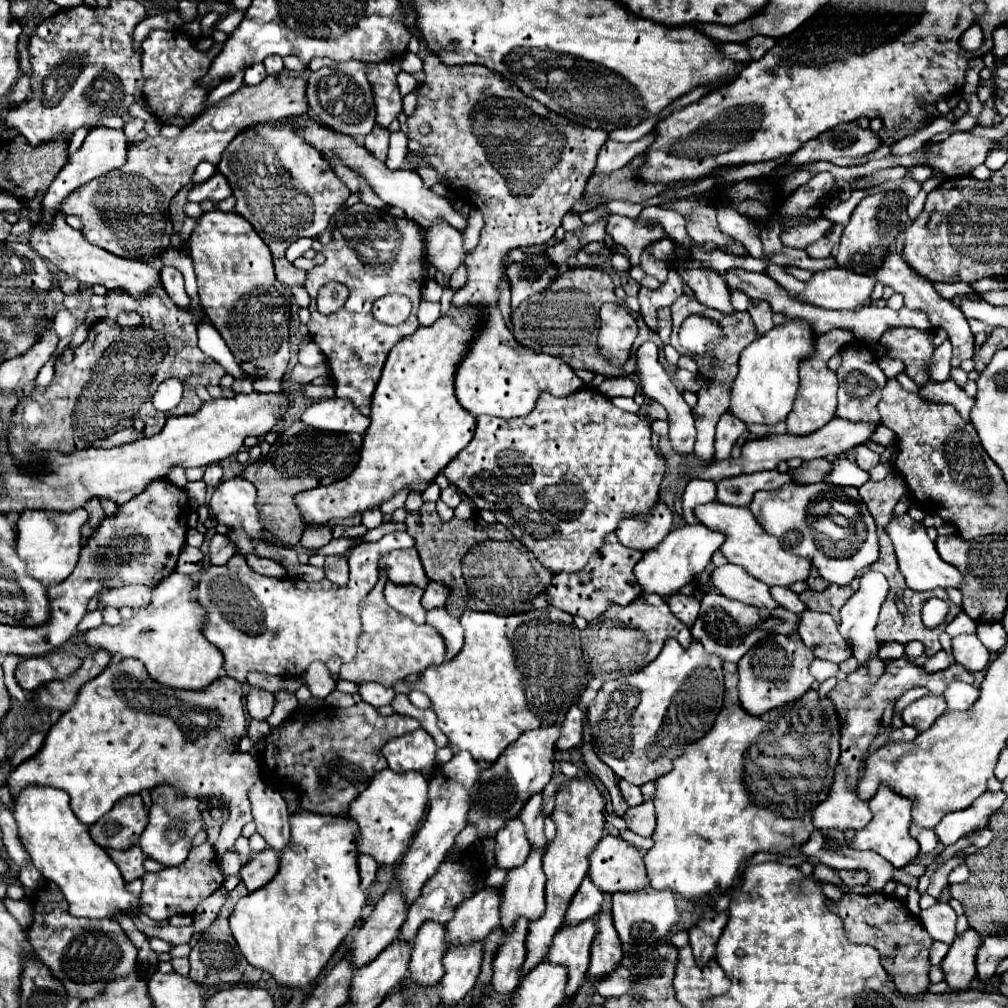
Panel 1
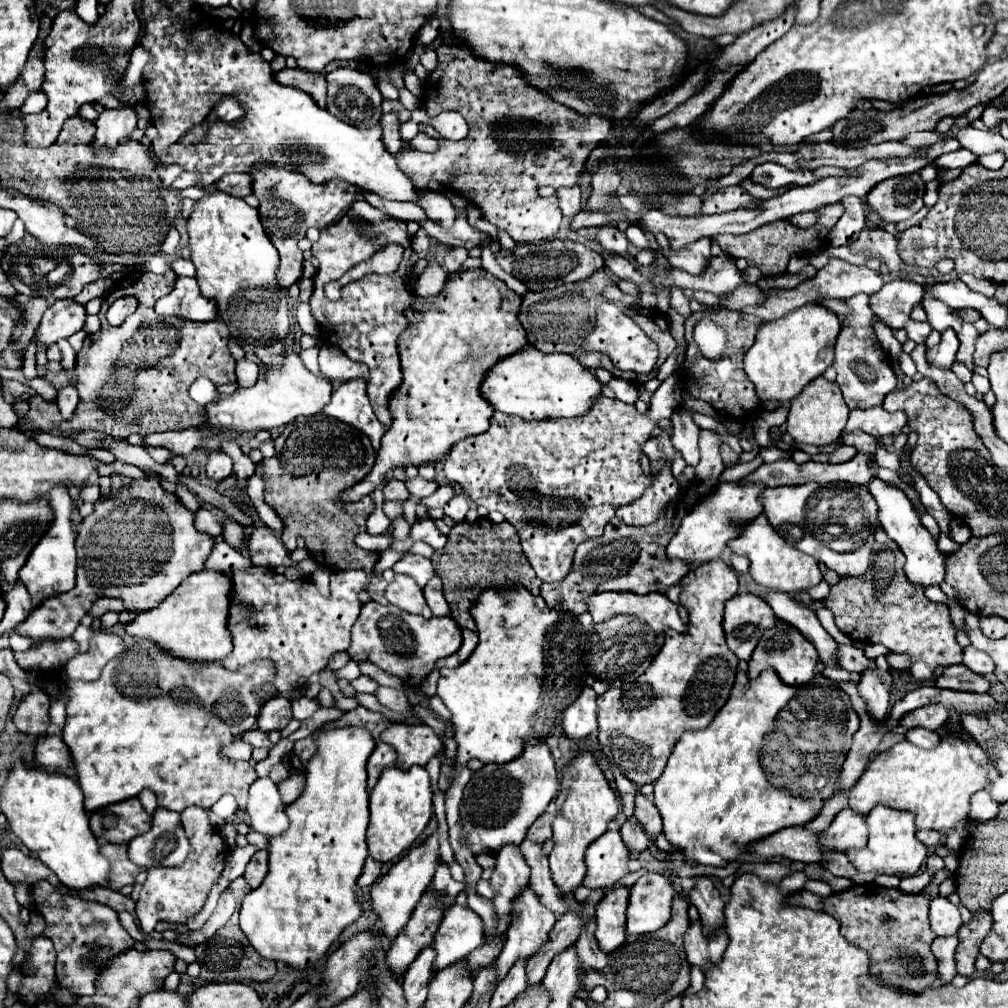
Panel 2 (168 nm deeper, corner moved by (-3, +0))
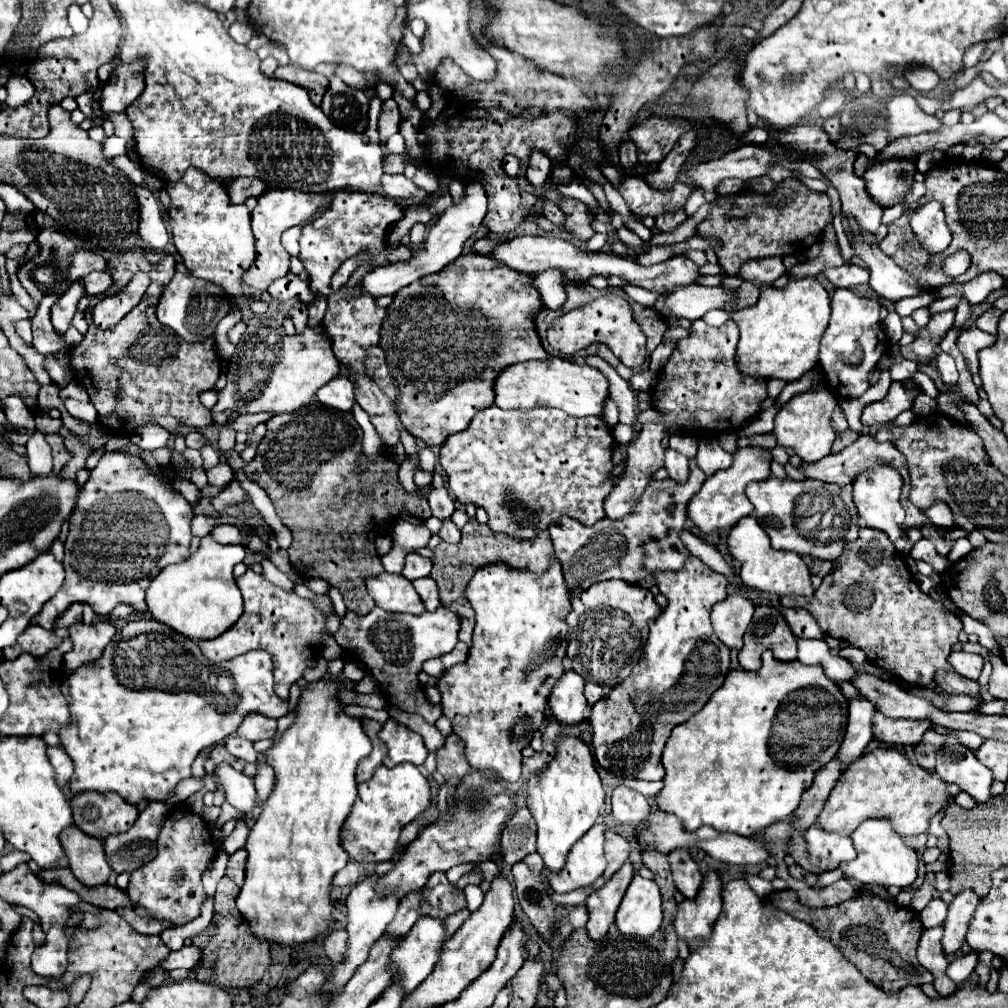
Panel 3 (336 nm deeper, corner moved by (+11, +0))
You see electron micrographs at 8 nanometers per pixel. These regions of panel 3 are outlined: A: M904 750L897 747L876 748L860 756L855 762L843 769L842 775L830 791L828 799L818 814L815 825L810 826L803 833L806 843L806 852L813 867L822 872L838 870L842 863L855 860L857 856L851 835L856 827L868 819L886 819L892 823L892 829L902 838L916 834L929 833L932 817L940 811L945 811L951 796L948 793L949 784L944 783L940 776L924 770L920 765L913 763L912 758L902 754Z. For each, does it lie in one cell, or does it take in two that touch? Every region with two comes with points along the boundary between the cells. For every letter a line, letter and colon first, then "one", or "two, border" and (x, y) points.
A: two, border (814, 825), (826, 831), (850, 837)

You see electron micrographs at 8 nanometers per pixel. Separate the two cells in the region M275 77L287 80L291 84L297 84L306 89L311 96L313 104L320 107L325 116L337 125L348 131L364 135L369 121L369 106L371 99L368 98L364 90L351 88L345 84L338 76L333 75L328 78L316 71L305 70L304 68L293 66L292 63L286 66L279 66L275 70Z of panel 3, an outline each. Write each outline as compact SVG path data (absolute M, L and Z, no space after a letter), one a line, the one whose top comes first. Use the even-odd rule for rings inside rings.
M292 63L286 66L279 66L275 70L275 77L287 80L291 84L297 84L306 89L311 96L313 104L321 106L324 93L327 92L330 80L316 71L305 70L304 68L293 66Z
M338 76L329 78L327 92L319 106L328 119L348 131L364 135L369 121L371 99L364 90L351 88Z

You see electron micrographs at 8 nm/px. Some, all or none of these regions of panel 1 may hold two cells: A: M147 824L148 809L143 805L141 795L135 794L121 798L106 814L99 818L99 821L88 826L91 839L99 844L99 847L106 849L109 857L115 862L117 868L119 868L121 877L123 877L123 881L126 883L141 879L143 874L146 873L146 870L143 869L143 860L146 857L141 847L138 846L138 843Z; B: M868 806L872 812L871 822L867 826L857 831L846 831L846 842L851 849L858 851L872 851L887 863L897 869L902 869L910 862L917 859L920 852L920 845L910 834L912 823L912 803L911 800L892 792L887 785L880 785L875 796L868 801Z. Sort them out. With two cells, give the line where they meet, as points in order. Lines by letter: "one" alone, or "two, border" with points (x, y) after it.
A: two, border (137, 845), (130, 845), (124, 849), (115, 849), (113, 847), (106, 849)
B: one

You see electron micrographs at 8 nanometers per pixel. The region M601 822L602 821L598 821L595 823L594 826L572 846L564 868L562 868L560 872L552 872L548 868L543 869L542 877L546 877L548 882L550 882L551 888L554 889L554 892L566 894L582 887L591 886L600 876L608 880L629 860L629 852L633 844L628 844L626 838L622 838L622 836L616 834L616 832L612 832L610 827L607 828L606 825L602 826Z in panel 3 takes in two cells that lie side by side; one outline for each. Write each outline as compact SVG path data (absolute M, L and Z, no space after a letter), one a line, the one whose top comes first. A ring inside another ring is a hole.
M597 823L572 846L564 868L560 872L543 869L551 888L558 894L588 887L604 873L607 865L605 857L605 831L607 826Z
M610 827L605 831L605 857L607 858L606 869L602 876L606 880L610 879L612 875L619 871L620 868L629 860L629 852L633 844L628 844L626 838L622 838L620 834L612 832Z

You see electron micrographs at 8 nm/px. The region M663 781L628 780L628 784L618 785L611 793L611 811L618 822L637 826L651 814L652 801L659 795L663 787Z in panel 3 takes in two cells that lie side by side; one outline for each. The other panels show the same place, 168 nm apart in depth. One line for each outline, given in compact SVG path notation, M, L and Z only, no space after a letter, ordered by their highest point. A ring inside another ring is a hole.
M638 778L628 780L628 786L636 792L647 796L647 798L652 801L654 801L654 799L659 795L659 792L661 792L662 788L664 788L662 780L648 781L639 780Z
M628 784L618 785L611 793L611 811L618 822L632 824L630 827L637 826L651 814L652 800L647 796L631 789Z

